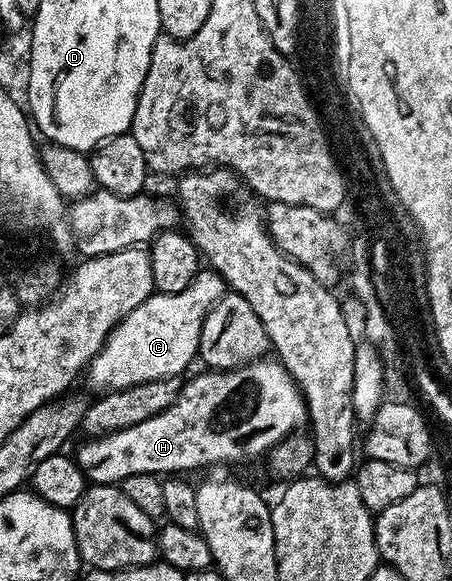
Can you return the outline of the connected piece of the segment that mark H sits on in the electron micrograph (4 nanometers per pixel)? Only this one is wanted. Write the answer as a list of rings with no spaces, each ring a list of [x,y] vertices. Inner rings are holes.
[[[262,359],[241,365],[238,369],[204,372],[182,384],[177,401],[171,403],[167,411],[159,411],[159,415],[151,415],[151,419],[143,419],[143,423],[135,423],[135,427],[82,440],[75,452],[75,460],[86,482],[120,485],[127,475],[177,475],[185,471],[181,469],[201,469],[204,465],[221,465],[224,461],[253,461],[256,457],[264,458],[270,449],[300,430],[297,428],[301,424],[306,424],[305,400],[292,375],[280,361]]]

